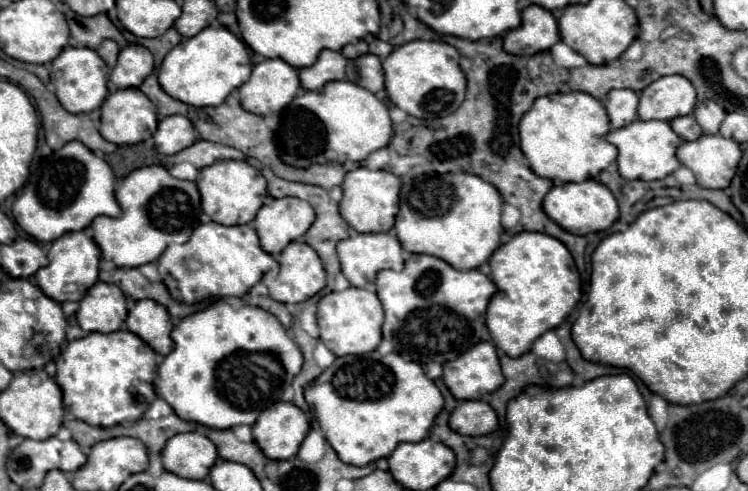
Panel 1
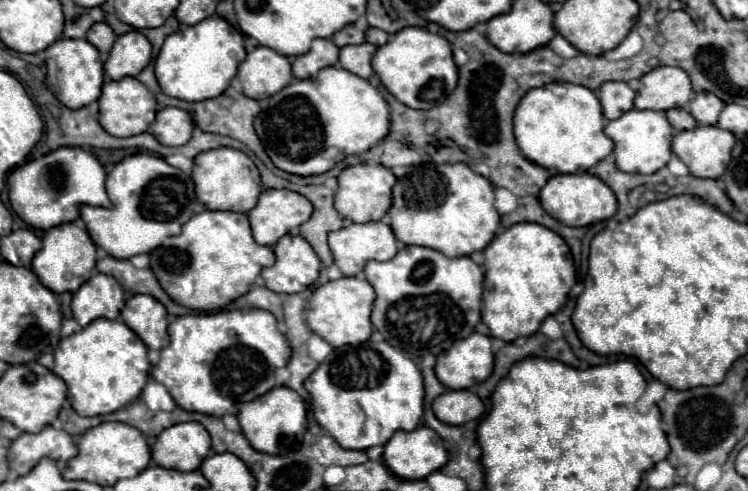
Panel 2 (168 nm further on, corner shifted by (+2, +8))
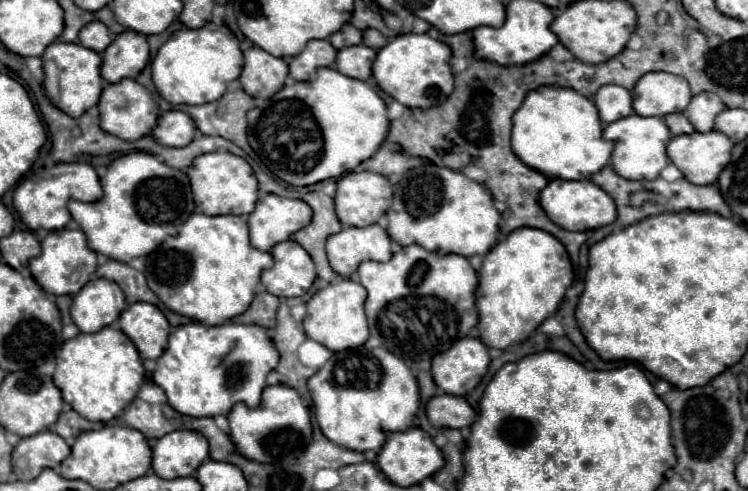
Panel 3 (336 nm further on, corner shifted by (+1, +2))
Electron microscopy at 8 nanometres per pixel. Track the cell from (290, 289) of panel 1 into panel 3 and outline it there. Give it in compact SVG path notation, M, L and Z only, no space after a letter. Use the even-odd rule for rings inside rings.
M283 241L273 247L273 269L261 273L261 283L275 297L299 297L309 291L317 273L315 263L295 241Z

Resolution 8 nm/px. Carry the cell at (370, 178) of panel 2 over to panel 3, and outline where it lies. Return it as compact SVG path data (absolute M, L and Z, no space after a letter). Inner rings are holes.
M371 171L347 173L337 181L335 213L343 225L367 227L391 207L393 187L387 177Z

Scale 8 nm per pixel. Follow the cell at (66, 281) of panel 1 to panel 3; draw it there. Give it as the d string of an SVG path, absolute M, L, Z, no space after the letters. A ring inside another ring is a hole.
M61 229L61 231L51 231L43 241L41 241L41 255L31 259L29 269L35 281L51 295L75 295L95 273L97 267L97 253L89 249L87 239L83 231L79 229Z

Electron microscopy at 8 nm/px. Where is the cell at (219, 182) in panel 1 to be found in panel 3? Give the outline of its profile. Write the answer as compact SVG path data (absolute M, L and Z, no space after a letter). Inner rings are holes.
M215 151L211 155L199 155L189 167L189 181L193 189L193 199L205 215L249 215L257 203L257 179L251 165L229 151Z

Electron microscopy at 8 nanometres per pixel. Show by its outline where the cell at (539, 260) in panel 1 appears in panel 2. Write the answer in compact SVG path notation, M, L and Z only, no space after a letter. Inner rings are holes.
M516 223L500 233L484 249L484 271L486 279L482 297L482 321L490 329L490 335L502 341L514 341L522 335L534 335L546 317L562 309L570 287L576 283L576 267L566 241L558 233L538 223Z

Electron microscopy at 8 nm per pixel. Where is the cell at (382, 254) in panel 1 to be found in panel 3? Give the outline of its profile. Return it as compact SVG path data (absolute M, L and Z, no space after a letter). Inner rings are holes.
M379 225L369 227L345 227L343 231L327 239L327 257L333 267L343 277L357 271L361 261L381 261L391 259L391 239L387 231Z

